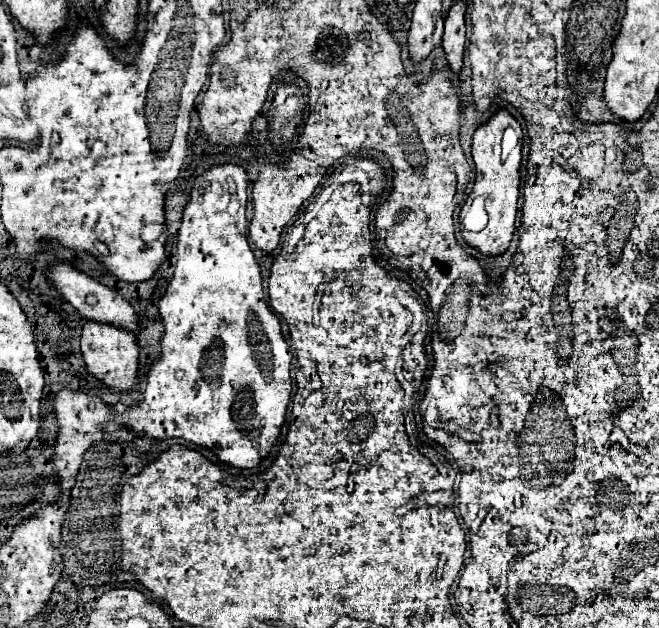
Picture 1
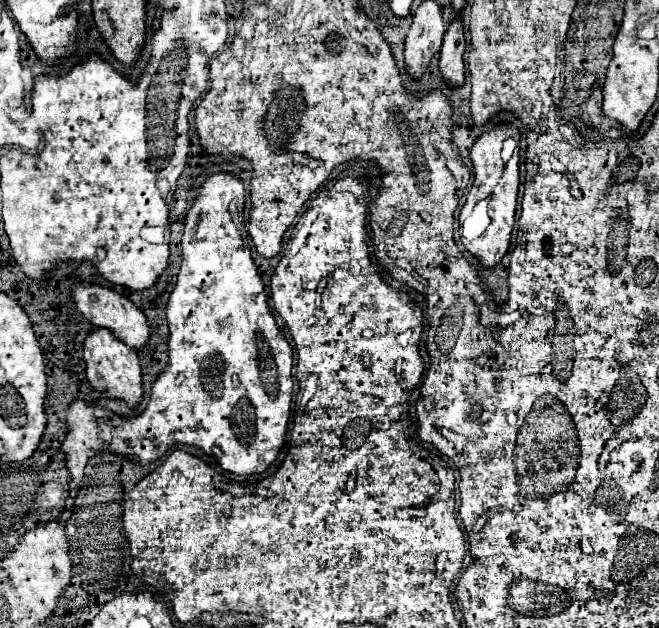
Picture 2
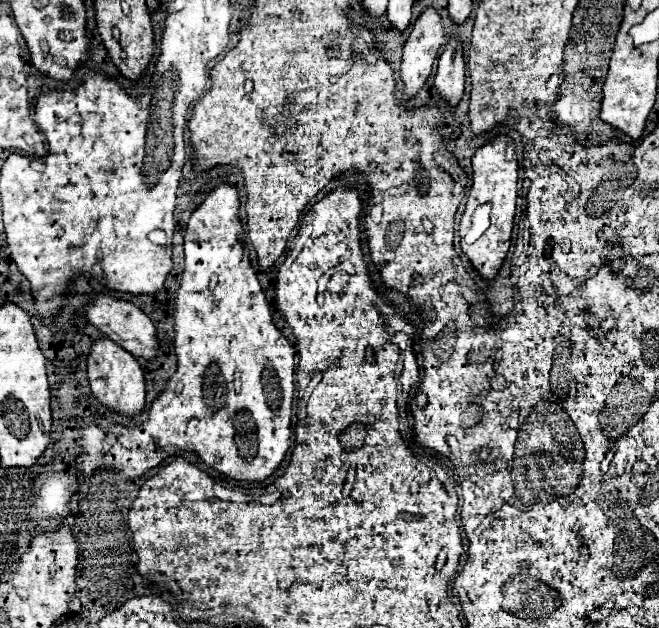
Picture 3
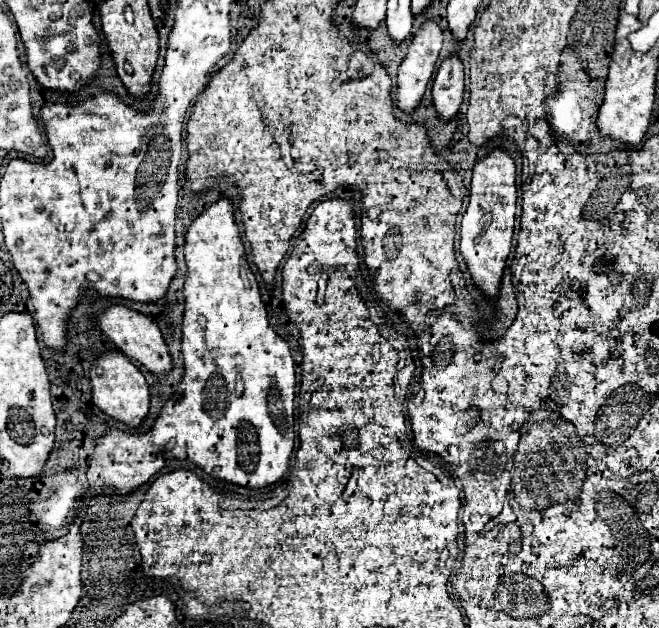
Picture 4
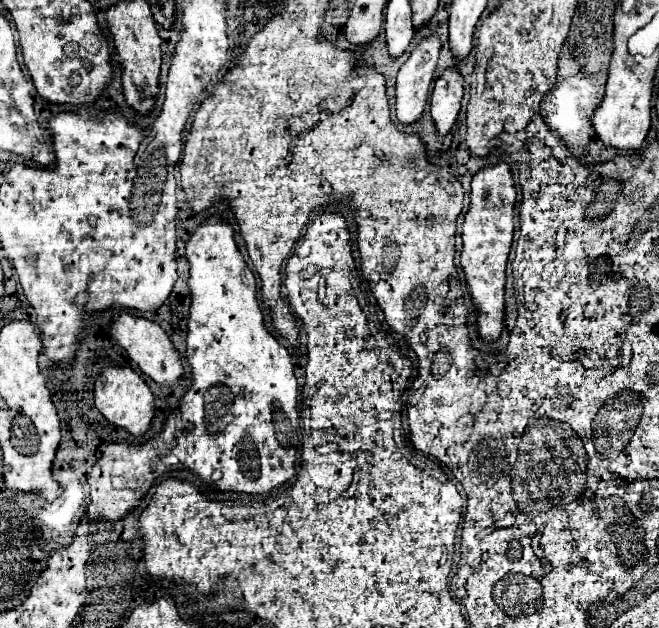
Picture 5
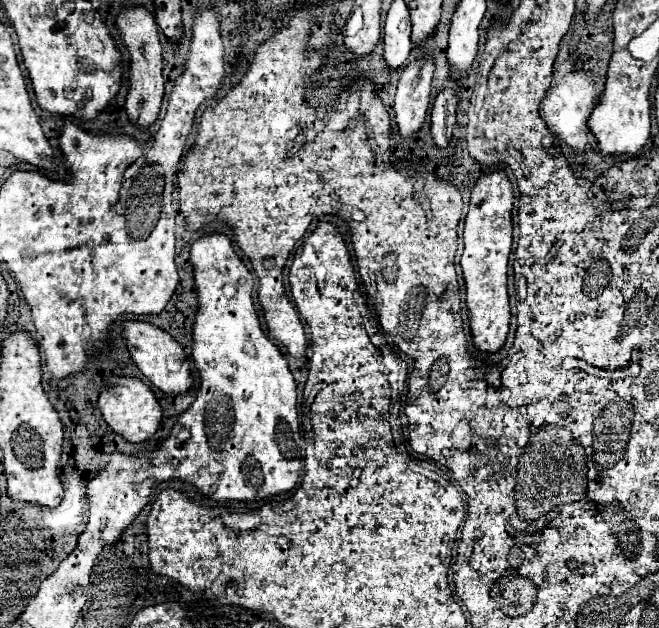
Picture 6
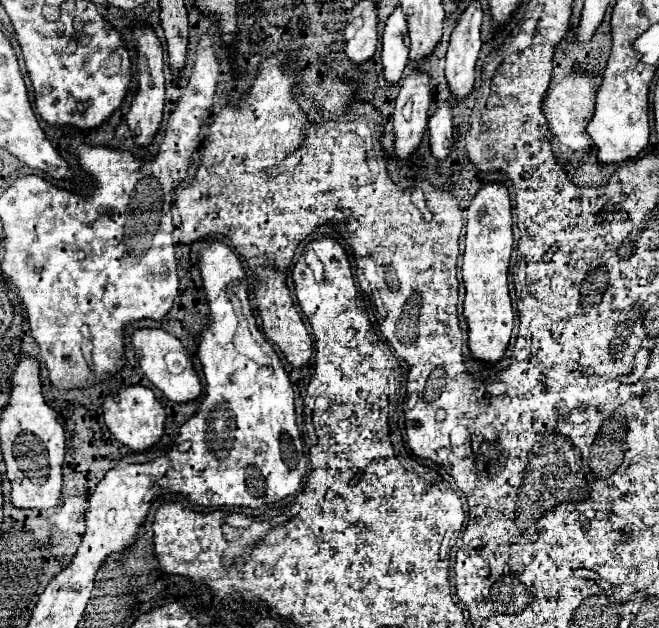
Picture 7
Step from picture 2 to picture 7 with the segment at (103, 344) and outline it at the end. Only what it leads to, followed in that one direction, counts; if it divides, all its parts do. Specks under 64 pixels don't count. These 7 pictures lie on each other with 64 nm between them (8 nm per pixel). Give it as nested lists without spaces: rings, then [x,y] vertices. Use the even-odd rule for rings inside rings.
[[[128,386],[118,394],[110,394],[104,398],[104,420],[108,430],[120,444],[124,444],[132,452],[146,452],[164,436],[166,412],[150,388]]]

